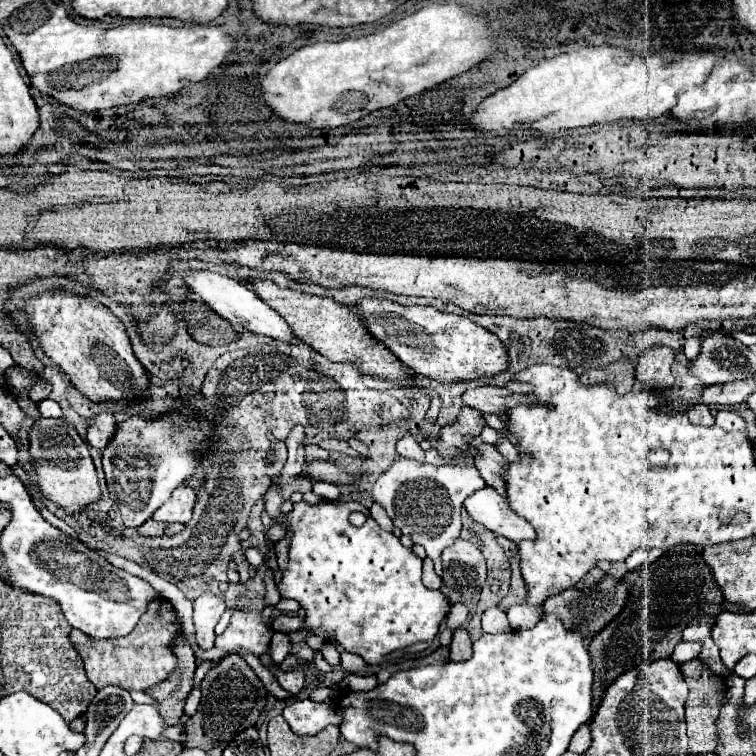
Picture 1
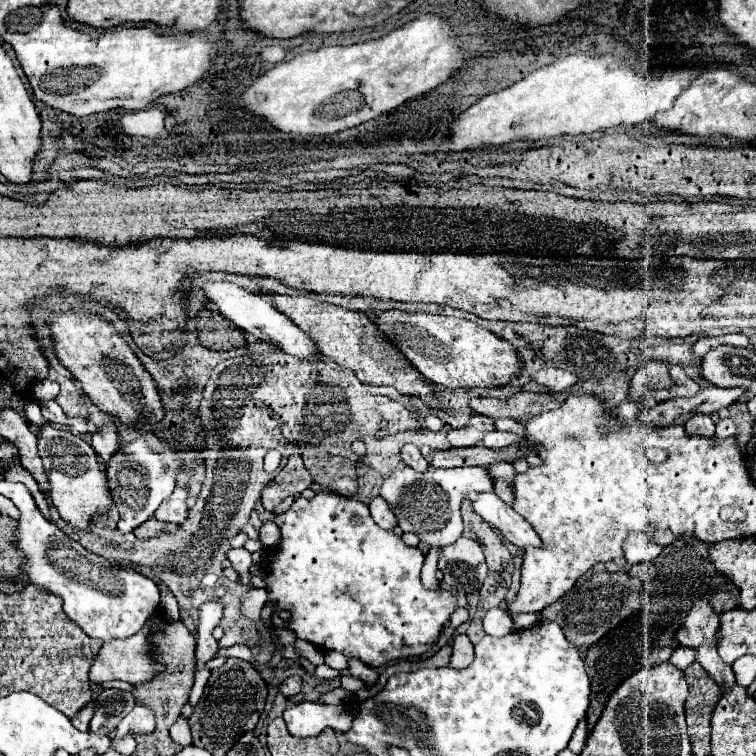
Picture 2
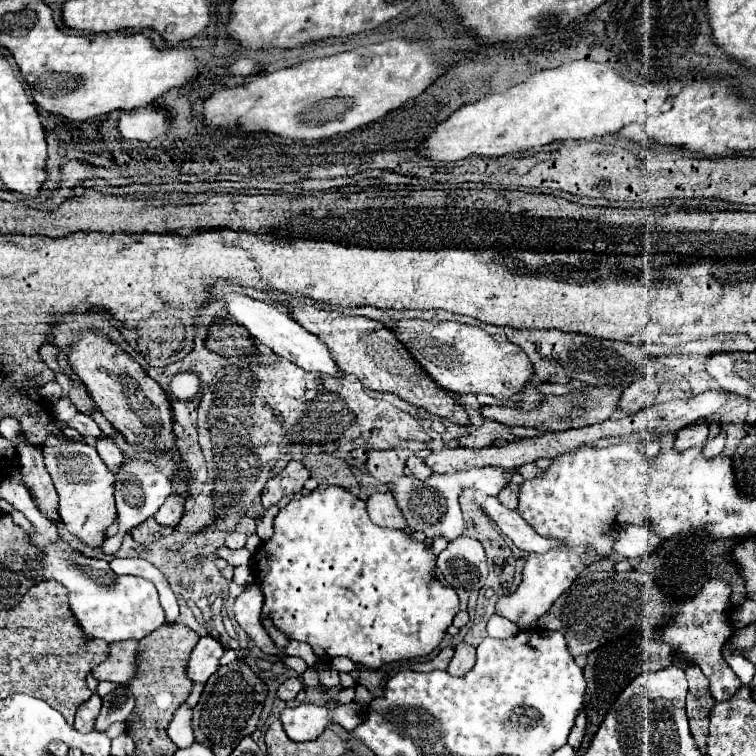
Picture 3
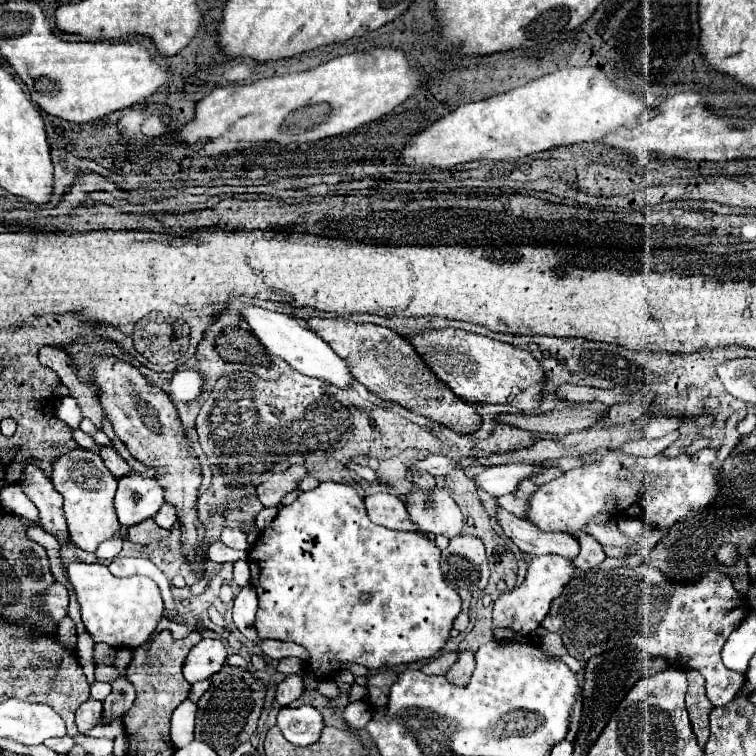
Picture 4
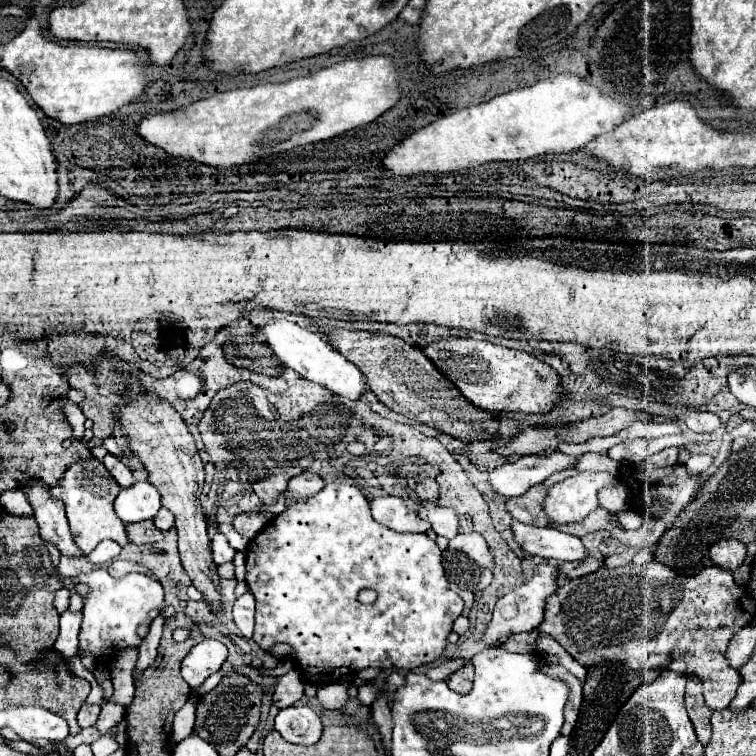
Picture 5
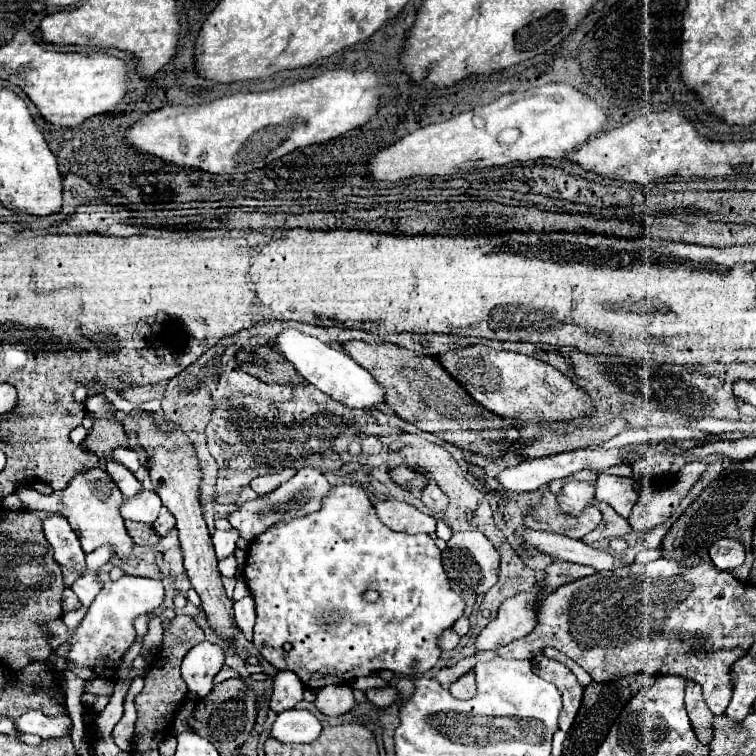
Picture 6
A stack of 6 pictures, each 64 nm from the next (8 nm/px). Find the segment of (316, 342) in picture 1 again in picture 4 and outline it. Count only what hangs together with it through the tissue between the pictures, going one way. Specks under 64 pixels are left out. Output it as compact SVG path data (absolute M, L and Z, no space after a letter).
M310 316L302 322L312 332L316 332L326 344L330 344L330 348L342 360L346 360L352 376L378 398L398 402L416 414L450 426L454 432L468 434L478 428L480 416L476 414L476 408L458 398L454 392L450 392L448 386L444 386L444 382L440 382L436 374L432 374L432 370L424 364L424 360L416 354L408 340L396 334L394 330L378 324L358 324L346 316Z

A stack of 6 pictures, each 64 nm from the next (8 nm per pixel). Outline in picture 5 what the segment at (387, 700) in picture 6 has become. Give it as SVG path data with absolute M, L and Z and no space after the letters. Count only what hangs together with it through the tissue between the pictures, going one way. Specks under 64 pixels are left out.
M362 684L362 686L358 686L358 700L362 704L370 706L376 700L376 692L378 692L376 684Z

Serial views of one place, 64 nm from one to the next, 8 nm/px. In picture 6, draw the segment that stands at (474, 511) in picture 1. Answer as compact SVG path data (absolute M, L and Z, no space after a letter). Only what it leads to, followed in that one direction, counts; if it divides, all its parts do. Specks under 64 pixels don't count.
M522 530L522 538L528 548L534 548L542 554L552 556L554 560L566 560L566 562L576 562L576 564L588 564L596 570L614 570L622 568L624 562L618 560L616 556L596 550L586 546L582 540L568 538L568 536L558 536L556 532L544 532L544 530Z

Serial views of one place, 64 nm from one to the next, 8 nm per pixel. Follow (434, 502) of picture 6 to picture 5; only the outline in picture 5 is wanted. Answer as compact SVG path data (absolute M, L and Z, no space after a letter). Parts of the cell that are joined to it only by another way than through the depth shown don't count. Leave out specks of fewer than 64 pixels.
M422 480L420 484L416 484L416 494L422 500L438 502L438 484L436 484L436 480Z

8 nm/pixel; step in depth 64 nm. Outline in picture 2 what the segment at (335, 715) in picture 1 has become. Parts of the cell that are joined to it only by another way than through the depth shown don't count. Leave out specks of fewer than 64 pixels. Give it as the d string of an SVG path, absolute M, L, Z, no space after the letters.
M298 702L284 710L284 720L292 736L308 738L320 734L326 726L346 732L352 724L352 710L348 710L348 706Z

